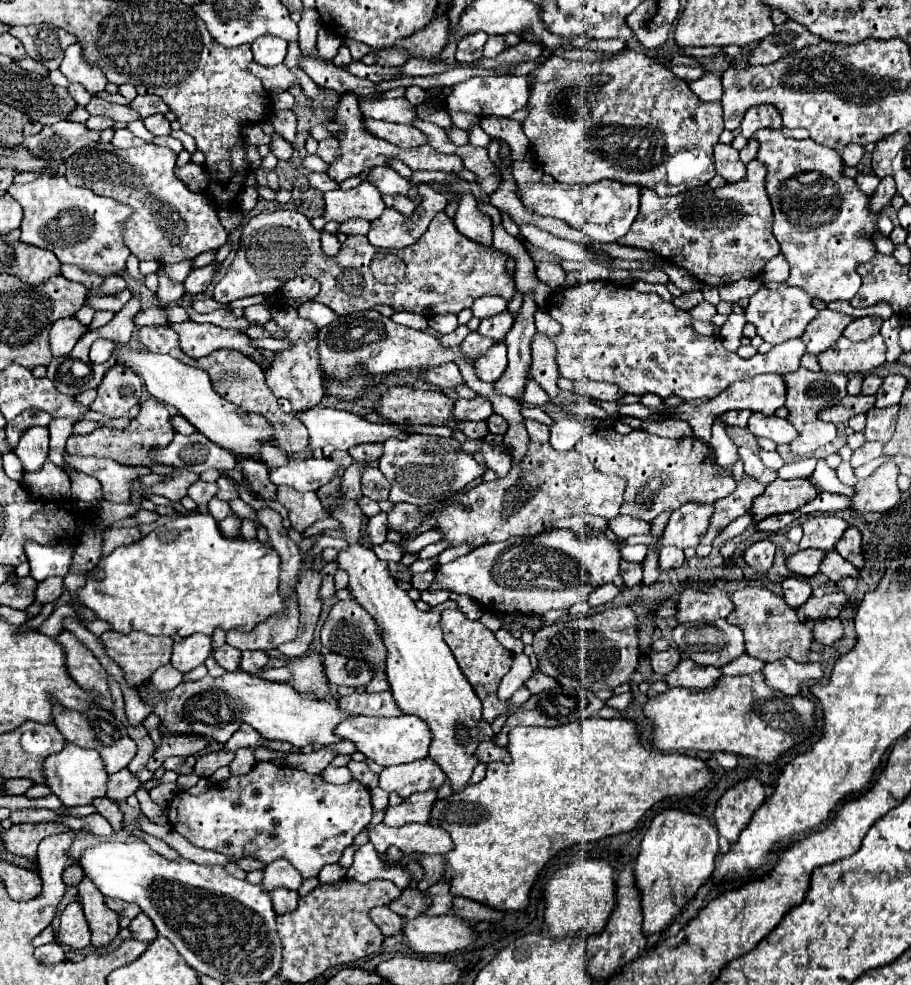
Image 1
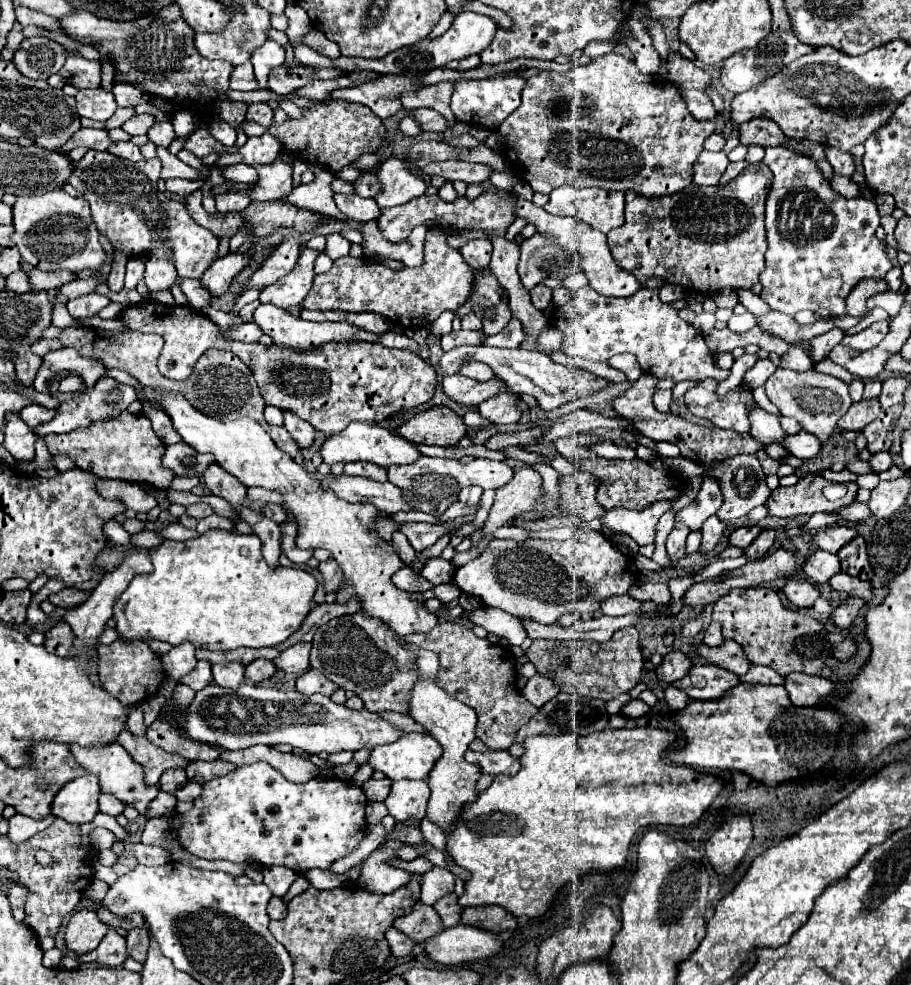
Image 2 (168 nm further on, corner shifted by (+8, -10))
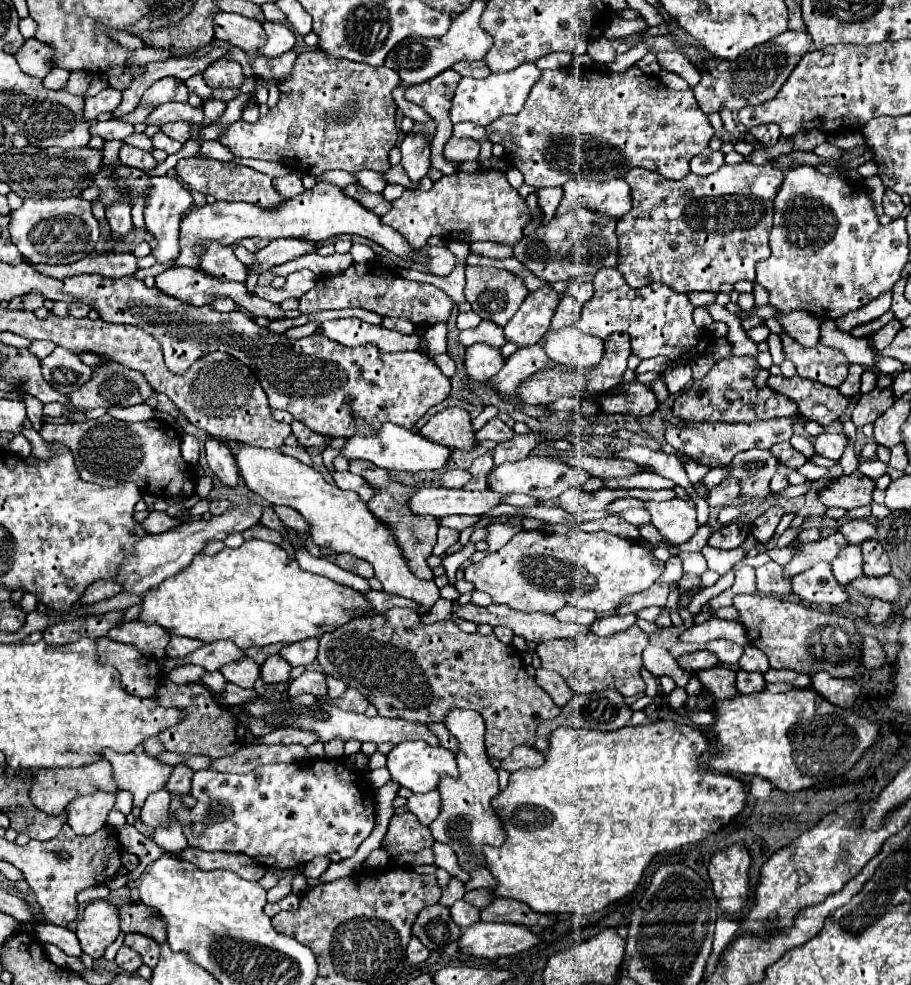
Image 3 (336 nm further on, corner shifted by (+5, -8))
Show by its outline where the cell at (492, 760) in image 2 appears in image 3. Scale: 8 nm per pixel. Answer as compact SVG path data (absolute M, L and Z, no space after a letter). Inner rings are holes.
M515 746L511 756L501 760L501 768L509 770L509 772L515 772L515 770L525 768L525 766L537 768L543 762L545 762L545 756L539 750L535 750L533 746Z

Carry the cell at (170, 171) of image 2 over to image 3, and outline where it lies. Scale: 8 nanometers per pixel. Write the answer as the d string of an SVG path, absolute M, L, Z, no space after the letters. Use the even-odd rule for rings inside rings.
M141 132L141 134L131 134L131 136L127 136L127 140L125 140L125 144L129 144L129 146L135 146L135 148L143 148L143 150L153 150L153 144L151 144L151 138L145 134L145 132Z

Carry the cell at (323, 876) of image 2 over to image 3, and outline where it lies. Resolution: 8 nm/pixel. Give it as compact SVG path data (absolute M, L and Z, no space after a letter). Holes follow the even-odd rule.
M316 857L315 860L311 860L305 868L303 868L303 874L307 876L307 878L319 878L325 870L327 870L327 866L329 866L331 860L328 857Z

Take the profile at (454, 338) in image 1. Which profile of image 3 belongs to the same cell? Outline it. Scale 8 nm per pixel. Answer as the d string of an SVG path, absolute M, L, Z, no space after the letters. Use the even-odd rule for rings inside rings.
M481 320L481 324L477 328L463 330L459 334L459 342L463 346L471 346L471 344L477 344L477 342L487 342L491 346L501 348L507 340L505 340L505 334L503 334L503 328L501 326L493 324L491 320Z

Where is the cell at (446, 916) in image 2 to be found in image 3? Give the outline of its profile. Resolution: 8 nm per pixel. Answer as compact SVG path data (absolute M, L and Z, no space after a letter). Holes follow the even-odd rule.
M457 900L453 906L451 906L451 918L455 920L455 924L459 924L461 928L469 928L473 924L479 922L479 914L481 910L467 904L465 900Z

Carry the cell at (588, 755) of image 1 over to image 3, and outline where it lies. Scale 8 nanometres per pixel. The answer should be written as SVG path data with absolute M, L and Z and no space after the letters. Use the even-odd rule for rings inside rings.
M655 722L655 724L639 726L627 725L621 730L615 730L615 732L583 730L583 728L567 728L567 726L557 728L551 734L549 750L545 754L545 764L539 766L539 768L533 768L533 770L527 768L527 770L513 772L511 778L509 778L509 786L503 792L499 792L499 796L493 800L493 806L499 810L499 818L501 818L505 832L507 832L507 840L505 840L503 846L483 848L485 858L487 858L487 868L491 870L491 874L499 882L499 886L497 886L497 890L493 890L493 894L521 900L529 908L533 908L535 912L553 912L553 914L599 912L605 906L613 904L615 900L633 892L637 888L639 880L641 880L643 870L647 868L647 864L657 854L681 850L683 846L697 846L699 842L703 842L711 834L729 826L747 806L745 784L739 778L730 774L701 770L699 768L699 756L707 750L707 746L709 746L709 738L705 736L705 732L691 728L691 726L685 726L685 724L677 724L677 722Z

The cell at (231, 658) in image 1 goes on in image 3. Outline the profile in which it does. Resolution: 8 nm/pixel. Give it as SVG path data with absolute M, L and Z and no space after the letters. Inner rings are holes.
M241 658L237 662L231 662L221 668L221 674L225 676L227 682L233 682L241 688L253 688L253 684L259 678L259 664L253 662L251 658Z

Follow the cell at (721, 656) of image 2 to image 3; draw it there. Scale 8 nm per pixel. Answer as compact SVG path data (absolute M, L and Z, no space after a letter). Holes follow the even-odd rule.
M747 644L743 660L739 660L739 668L747 670L747 672L763 672L765 674L765 672L769 672L771 666L769 666L767 656L759 648Z

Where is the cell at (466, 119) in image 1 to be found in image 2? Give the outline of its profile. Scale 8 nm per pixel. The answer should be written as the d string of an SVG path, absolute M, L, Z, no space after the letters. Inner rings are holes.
M418 108L414 110L414 116L416 120L420 122L422 130L432 130L432 132L444 132L448 128L448 120L438 114L436 110L430 110L430 108Z

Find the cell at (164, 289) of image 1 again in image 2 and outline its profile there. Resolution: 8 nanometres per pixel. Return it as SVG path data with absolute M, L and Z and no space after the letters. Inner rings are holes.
M156 250L152 258L146 262L146 284L150 294L156 292L168 292L172 290L178 274L172 270L172 262L168 262L168 250Z

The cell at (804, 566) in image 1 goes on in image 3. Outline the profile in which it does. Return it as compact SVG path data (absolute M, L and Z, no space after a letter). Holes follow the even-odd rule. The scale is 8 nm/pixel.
M847 546L839 556L831 562L833 574L839 580L839 584L849 584L855 578L863 576L863 554L859 546Z

